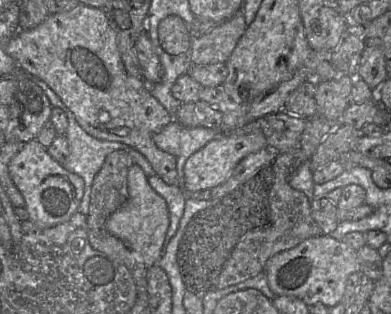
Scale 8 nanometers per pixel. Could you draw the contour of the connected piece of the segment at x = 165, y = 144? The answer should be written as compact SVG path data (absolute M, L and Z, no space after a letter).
M172 120L170 124L153 134L153 140L159 149L176 158L181 181L187 159L220 134L222 134L220 130L203 127L186 128Z

